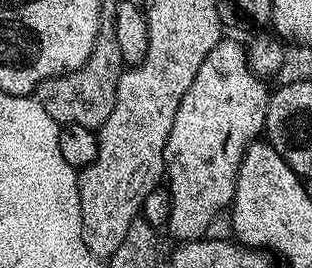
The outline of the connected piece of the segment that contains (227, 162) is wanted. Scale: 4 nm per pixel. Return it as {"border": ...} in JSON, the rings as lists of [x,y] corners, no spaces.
{"border":[[[223,38],[203,58],[203,66],[199,66],[199,74],[195,74],[195,82],[187,86],[187,94],[179,102],[179,110],[175,110],[175,122],[171,122],[169,137],[165,143],[165,175],[167,191],[171,198],[171,214],[167,232],[174,236],[174,241],[188,242],[199,240],[213,224],[213,219],[221,211],[228,209],[233,202],[237,171],[241,165],[247,146],[258,139],[265,131],[267,106],[270,89],[265,89],[266,81],[256,76],[249,66],[249,57],[243,44],[237,40]]]}

